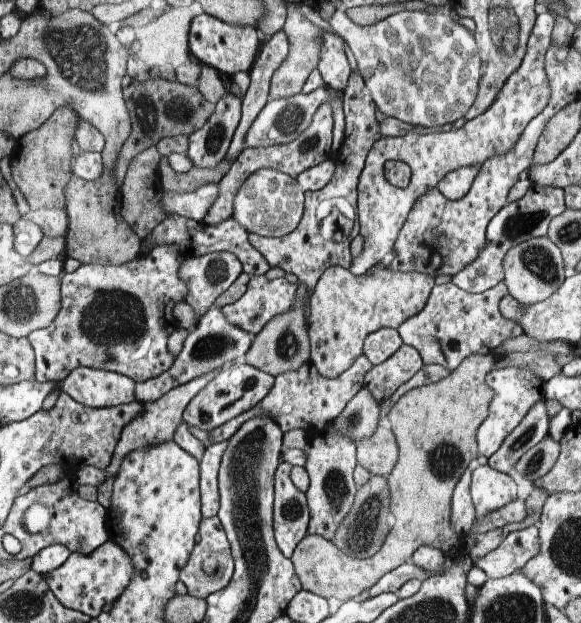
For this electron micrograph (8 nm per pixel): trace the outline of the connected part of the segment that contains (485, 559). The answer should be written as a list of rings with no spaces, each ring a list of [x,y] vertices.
[[[538,526],[509,532],[493,551],[477,558],[472,567],[485,571],[488,578],[502,578],[519,572],[520,569],[540,550]]]

